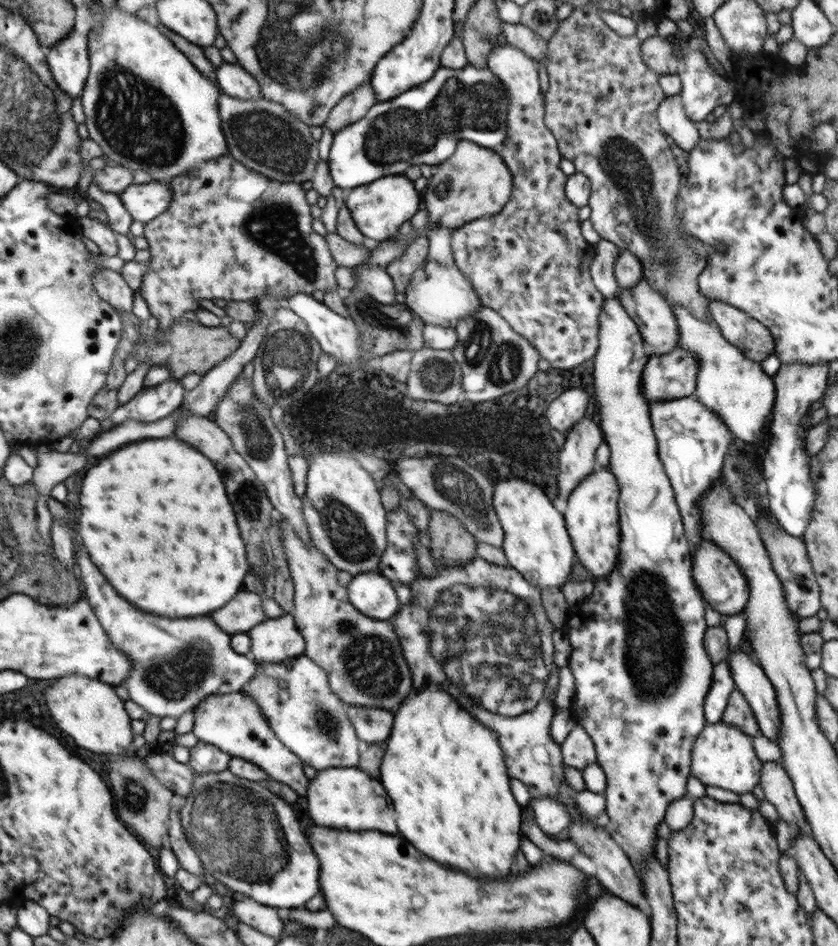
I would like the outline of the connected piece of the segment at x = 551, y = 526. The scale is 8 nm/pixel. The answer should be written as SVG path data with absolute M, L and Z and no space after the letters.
M508 478L496 484L493 506L504 532L502 549L507 556L508 566L542 591L549 586L562 588L569 580L577 558L565 518L554 508L552 498L530 482Z

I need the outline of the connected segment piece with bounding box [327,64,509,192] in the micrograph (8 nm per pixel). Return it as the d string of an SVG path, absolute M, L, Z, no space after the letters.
M470 64L460 69L441 66L430 80L390 100L377 102L364 118L334 133L327 160L333 183L346 192L391 174L402 175L409 166L435 166L452 156L457 147L455 142L462 137L499 152L507 130L508 107L509 92L490 69Z

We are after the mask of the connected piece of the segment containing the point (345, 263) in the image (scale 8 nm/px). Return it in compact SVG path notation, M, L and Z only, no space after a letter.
M329 232L325 236L328 248L330 249L332 259L336 262L337 267L356 268L362 265L371 255L371 250L377 248L378 241L370 241L364 245L357 245L348 242L337 232Z

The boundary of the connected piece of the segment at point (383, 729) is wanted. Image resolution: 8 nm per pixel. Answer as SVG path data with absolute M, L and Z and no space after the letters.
M348 705L348 718L354 725L356 736L362 745L384 745L391 735L393 711L382 708Z

